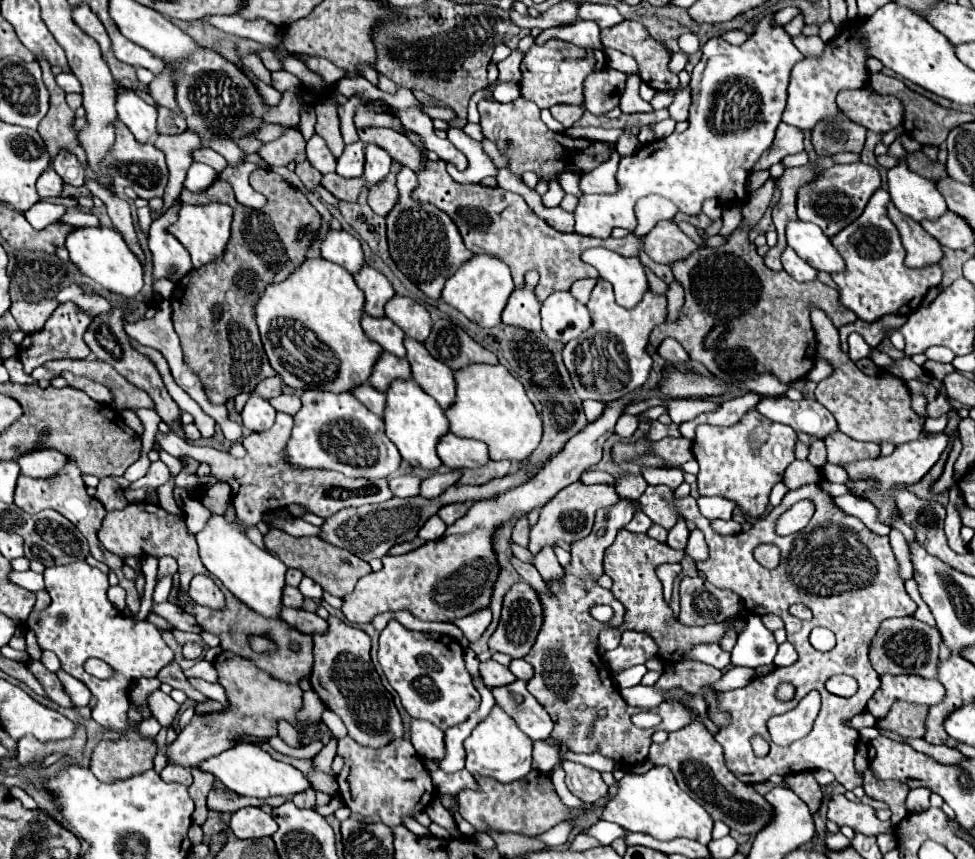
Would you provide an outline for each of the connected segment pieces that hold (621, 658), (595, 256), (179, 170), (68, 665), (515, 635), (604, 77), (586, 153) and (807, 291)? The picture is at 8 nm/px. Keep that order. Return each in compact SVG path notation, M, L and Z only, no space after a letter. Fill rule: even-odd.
M625 630L619 648L605 652L603 657L607 667L614 674L637 664L645 664L651 658L659 658L655 640L647 636L647 632L635 632L635 630Z
M589 248L581 258L595 266L603 280L613 284L615 300L623 308L635 308L649 290L647 274L639 258L625 258L607 248Z
M185 130L183 134L177 134L177 136L159 136L159 140L155 140L155 146L161 152L165 152L167 166L169 166L169 184L165 188L165 198L163 198L165 206L161 210L161 212L165 212L179 196L187 168L193 162L191 154L193 154L193 150L201 148L201 140L195 132Z
M87 562L67 566L51 566L45 570L45 586L51 604L41 612L31 612L27 630L37 634L41 648L51 650L61 660L61 668L87 684L97 698L93 720L105 728L119 730L121 734L133 732L137 724L129 720L129 686L137 678L153 678L173 660L171 648L163 642L159 630L147 620L135 620L119 612L107 598L107 574L91 568ZM89 658L99 658L117 670L117 682L105 682L85 672L83 664Z
M517 582L505 594L501 622L495 634L489 638L489 648L491 652L503 652L509 654L511 658L523 658L531 650L541 626L543 626L543 604L539 604L539 594L527 582Z
M613 68L593 72L585 80L585 104L589 112L598 116L607 114L619 104L619 94L625 88L625 74Z
M517 98L515 102L501 104L497 100L481 100L479 104L481 114L481 130L483 136L493 140L499 152L507 158L507 170L521 176L525 172L535 172L541 178L549 178L549 190L542 196L545 206L559 206L565 192L559 184L559 176L563 172L575 172L579 176L595 170L595 166L603 164L611 152L615 152L615 144L601 142L601 140L587 140L587 138L571 138L565 134L551 132L539 118L537 104L531 104L525 98ZM585 146L585 148L581 148Z
M769 178L759 190L751 192L747 196L747 200L741 204L743 222L747 224L747 230L735 232L725 246L699 248L689 258L671 264L671 270L673 270L677 282L681 282L681 286L685 290L685 306L683 306L677 322L661 324L651 332L649 346L647 346L649 354L653 354L653 350L657 348L657 344L661 340L675 338L677 342L681 342L681 346L685 348L685 352L689 354L691 360L703 364L723 384L737 386L741 382L761 376L763 372L773 374L779 382L789 384L789 382L805 378L805 374L815 364L815 338L813 338L813 328L811 328L811 318L809 318L811 308L829 310L829 314L833 314L833 318L841 318L841 312L847 310L847 324L857 320L855 312L851 312L849 308L845 308L839 302L839 292L835 288L829 288L819 280L801 284L801 282L795 282L785 270L775 272L775 270L767 268L763 264L763 258L759 258L759 254L755 252L753 242L749 242L747 232L751 226L755 226L761 220L761 216L769 208L769 202L777 188L777 180L779 178Z

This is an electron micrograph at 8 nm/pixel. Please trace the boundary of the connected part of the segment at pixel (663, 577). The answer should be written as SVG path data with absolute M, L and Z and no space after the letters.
M659 564L655 568L655 574L659 576L659 580L663 584L663 598L667 604L671 602L671 586L673 586L677 572L681 572L681 564Z

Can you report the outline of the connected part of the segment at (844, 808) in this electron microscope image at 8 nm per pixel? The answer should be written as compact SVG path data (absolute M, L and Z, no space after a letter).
M833 796L829 800L827 820L835 822L837 826L851 826L855 832L867 836L877 836L879 832L893 832L893 824L879 820L877 812L871 806L851 802L845 796Z

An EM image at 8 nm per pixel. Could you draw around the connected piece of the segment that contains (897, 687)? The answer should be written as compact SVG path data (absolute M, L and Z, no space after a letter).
M885 674L881 678L881 688L867 702L867 712L871 712L879 720L879 718L887 716L891 704L897 700L935 706L943 698L945 698L945 688L937 678L927 680L927 678L919 678L919 676Z

